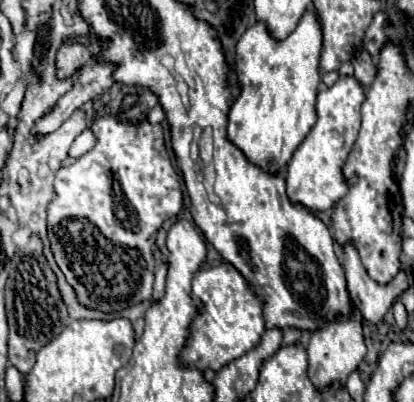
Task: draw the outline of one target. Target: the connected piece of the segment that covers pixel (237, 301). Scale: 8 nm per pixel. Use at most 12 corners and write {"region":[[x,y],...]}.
{"region":[[234,266],[198,270],[178,358],[220,370],[260,344],[262,302]]}

